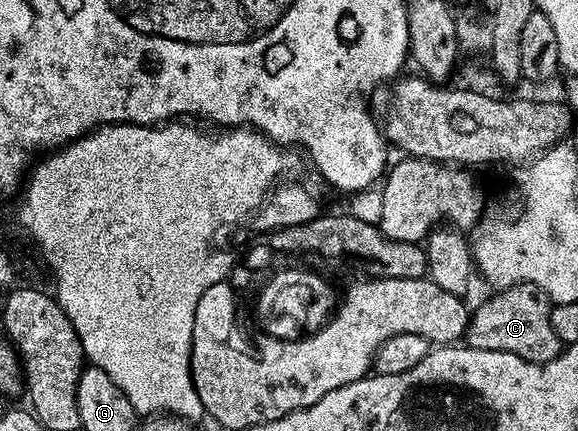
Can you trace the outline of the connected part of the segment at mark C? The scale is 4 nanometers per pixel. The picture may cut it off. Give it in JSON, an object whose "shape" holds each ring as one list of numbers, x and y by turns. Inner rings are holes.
{"shape":[[533,283,501,287,471,312,466,332,467,346,487,351,514,353,528,363,549,363,560,356,562,344,554,325,550,325,553,304,548,294]]}

